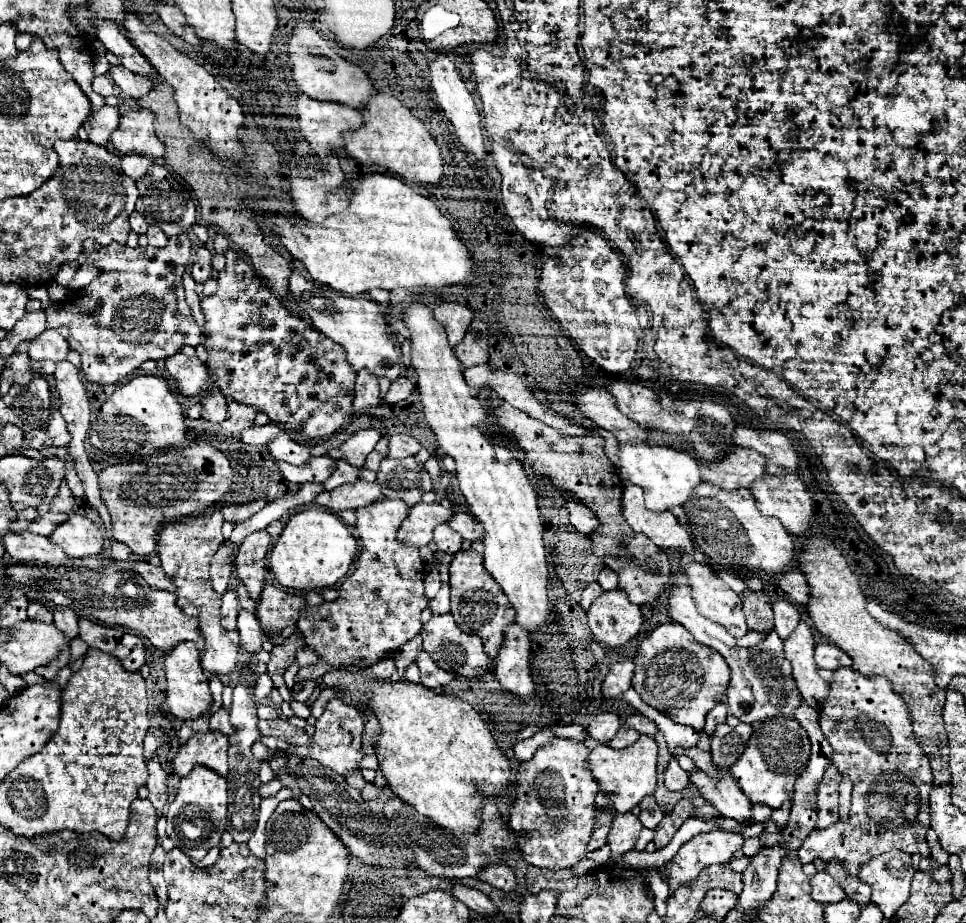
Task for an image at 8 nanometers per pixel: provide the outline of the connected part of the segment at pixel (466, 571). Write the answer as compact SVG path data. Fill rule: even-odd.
M474 549L460 551L454 555L450 563L450 593L452 593L450 613L464 633L474 633L482 639L504 639L504 627L514 623L516 611L512 609L502 589L496 585L496 581L490 577L490 573L484 569L482 555L476 553Z

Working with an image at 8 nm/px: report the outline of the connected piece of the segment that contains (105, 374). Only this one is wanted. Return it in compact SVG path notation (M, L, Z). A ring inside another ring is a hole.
M186 233L170 237L166 247L146 249L130 249L120 243L96 245L96 241L88 241L84 243L84 255L102 275L48 307L46 325L64 325L70 329L68 345L80 353L80 371L88 381L112 385L148 359L168 359L186 345L196 347L202 343L200 327L190 313L182 287L182 275L192 259Z

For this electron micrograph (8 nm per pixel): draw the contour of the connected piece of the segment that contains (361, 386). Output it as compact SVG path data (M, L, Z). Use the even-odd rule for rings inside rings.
M358 371L358 381L354 387L354 411L362 411L366 407L380 405L380 391L378 391L378 379L370 373Z

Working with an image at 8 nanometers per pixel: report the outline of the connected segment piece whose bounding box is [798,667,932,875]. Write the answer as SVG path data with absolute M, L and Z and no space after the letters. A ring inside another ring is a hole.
M850 667L836 669L828 685L830 693L820 709L820 727L832 745L830 761L854 783L852 807L848 821L838 821L824 831L814 829L808 835L798 849L800 861L838 859L850 875L858 875L868 859L884 851L898 849L928 857L926 829L930 827L928 795L932 789L932 769L912 735L904 699L892 691L886 677L864 677Z

